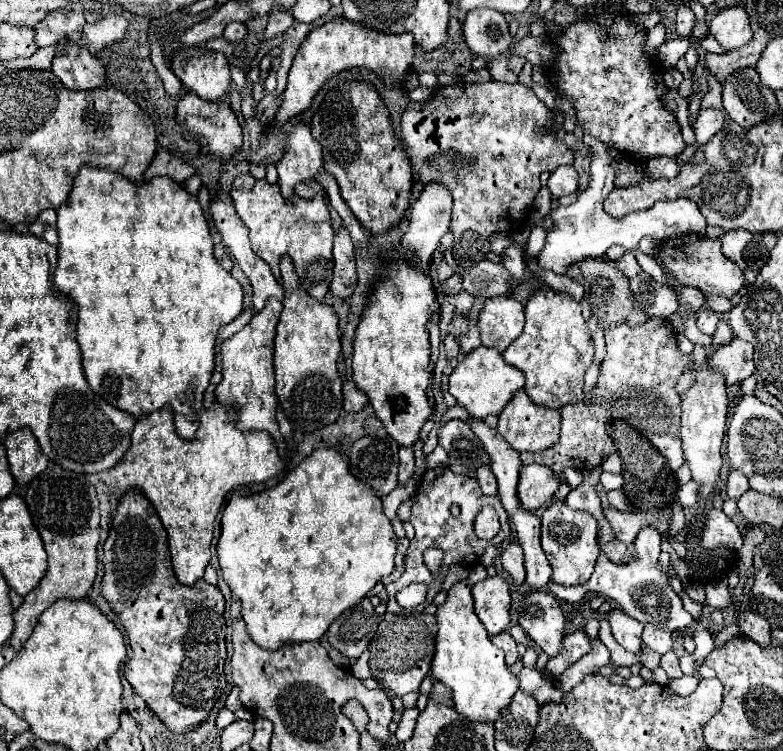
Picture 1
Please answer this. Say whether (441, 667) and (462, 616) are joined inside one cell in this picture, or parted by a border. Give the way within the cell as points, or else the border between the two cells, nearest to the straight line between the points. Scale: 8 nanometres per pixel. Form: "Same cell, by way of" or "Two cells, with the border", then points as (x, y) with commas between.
Same cell, by way of (441, 656), (450, 645)

